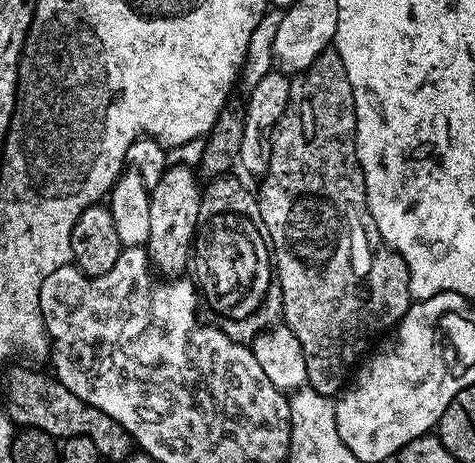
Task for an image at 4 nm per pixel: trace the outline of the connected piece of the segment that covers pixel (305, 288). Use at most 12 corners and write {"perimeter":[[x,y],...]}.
{"perimeter":[[345,65],[290,82],[257,198],[306,386],[411,308]]}

